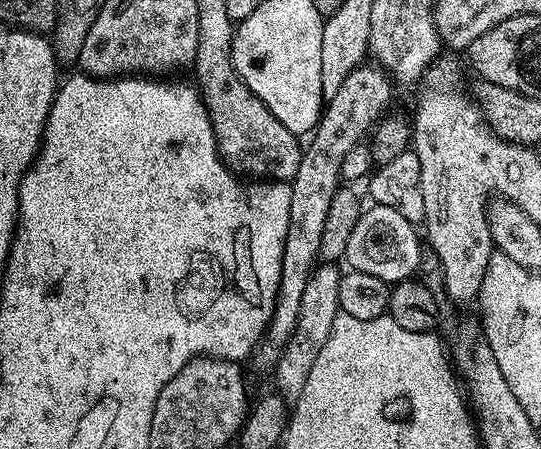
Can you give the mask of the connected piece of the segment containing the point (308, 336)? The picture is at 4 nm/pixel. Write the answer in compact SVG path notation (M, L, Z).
M322 262L314 268L309 276L307 288L300 298L299 318L295 323L292 335L285 343L277 365L273 369L275 374L276 390L284 396L286 402L294 403L303 391L303 385L307 381L307 373L315 365L320 350L323 349L327 337L331 335L331 328L334 325L335 317L340 314L339 281L342 272L336 264Z

